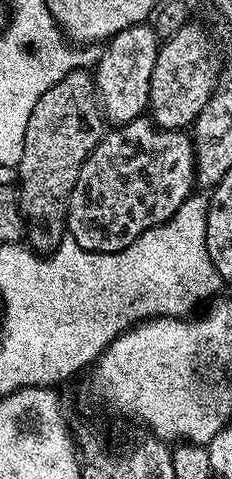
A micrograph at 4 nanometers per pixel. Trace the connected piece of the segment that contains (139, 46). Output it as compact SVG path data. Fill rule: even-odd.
M152 25L127 27L112 36L105 47L108 48L98 55L94 63L96 94L105 120L112 125L123 125L141 118L148 111L150 73L154 73L158 50L156 28Z

